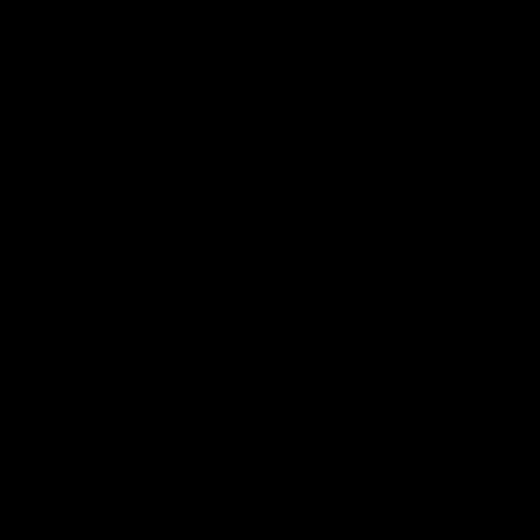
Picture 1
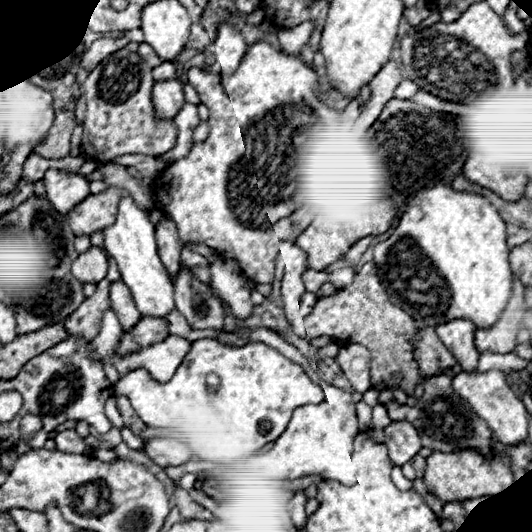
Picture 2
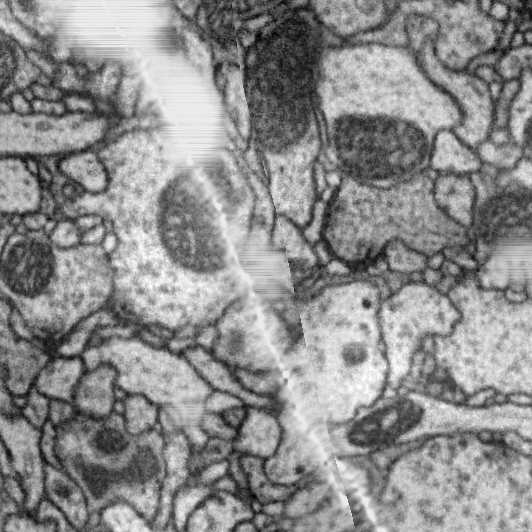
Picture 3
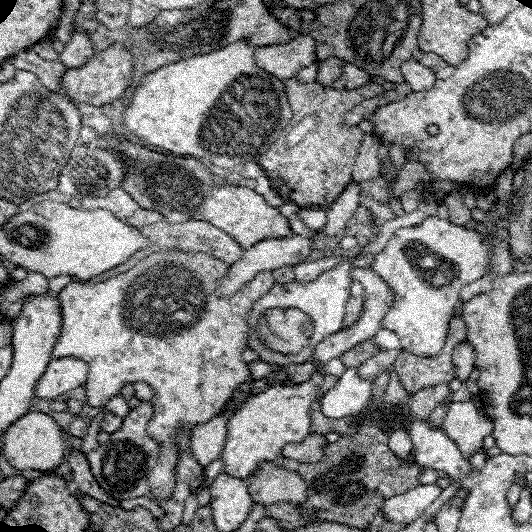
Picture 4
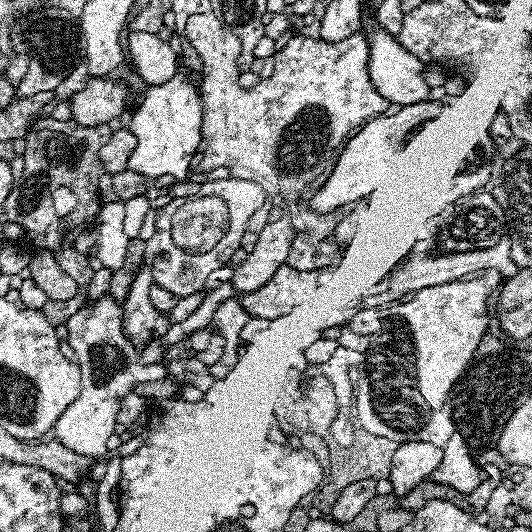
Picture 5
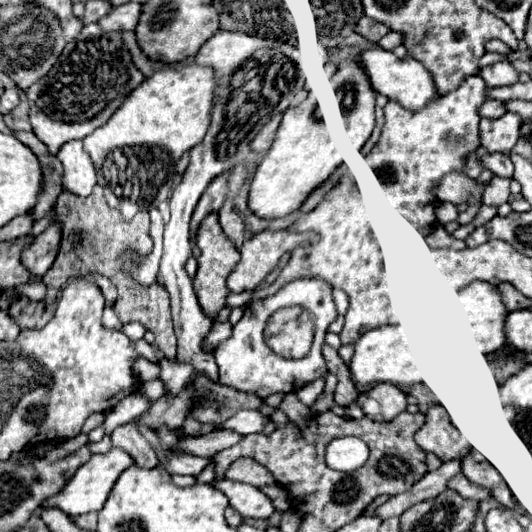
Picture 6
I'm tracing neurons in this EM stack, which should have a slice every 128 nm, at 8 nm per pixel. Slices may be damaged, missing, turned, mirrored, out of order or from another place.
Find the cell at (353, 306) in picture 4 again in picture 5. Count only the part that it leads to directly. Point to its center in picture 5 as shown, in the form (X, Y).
(164, 301)

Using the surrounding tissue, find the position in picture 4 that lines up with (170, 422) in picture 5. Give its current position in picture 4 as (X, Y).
(427, 190)

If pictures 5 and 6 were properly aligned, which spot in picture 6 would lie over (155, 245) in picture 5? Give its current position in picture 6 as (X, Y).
(276, 375)

